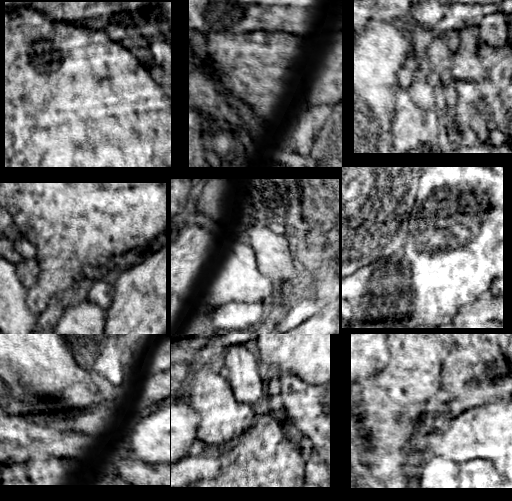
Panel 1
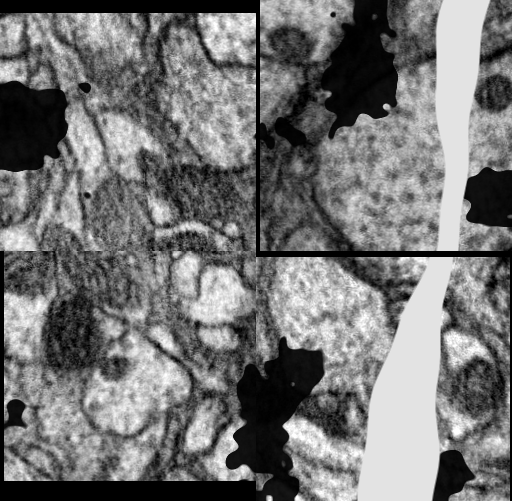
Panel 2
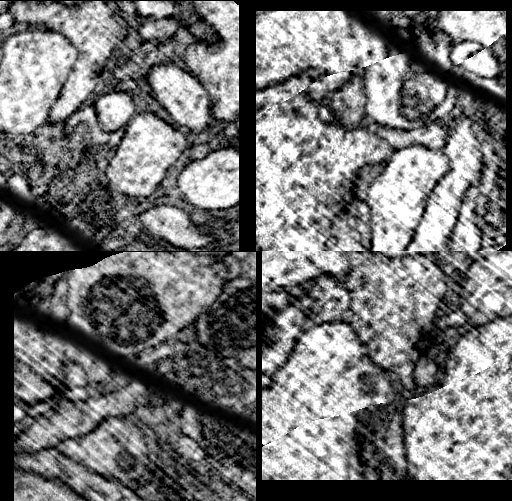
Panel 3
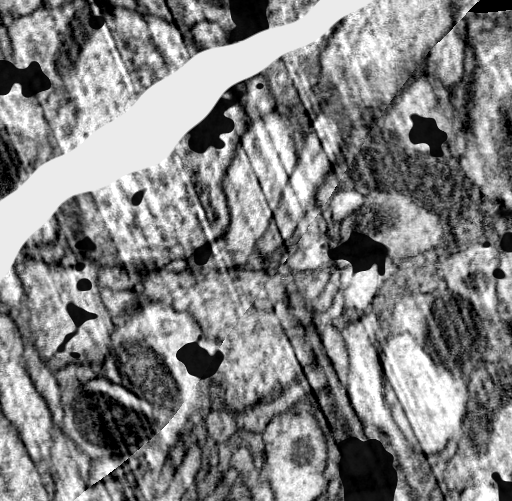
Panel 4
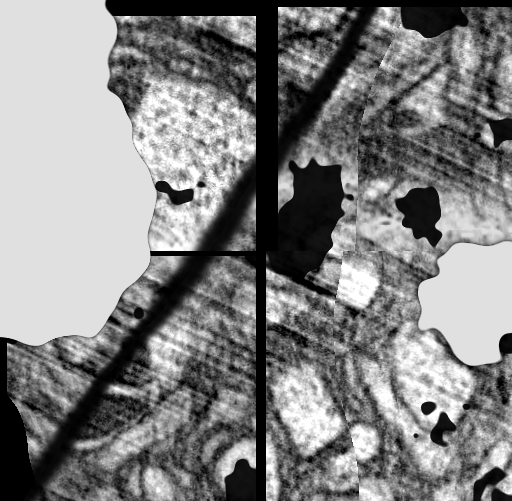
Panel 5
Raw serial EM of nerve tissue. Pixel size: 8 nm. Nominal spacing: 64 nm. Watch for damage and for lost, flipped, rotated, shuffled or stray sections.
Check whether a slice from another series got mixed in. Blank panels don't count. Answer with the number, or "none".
none

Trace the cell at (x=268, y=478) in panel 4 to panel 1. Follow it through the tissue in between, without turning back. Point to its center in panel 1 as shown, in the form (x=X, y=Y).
(x=221, y=419)

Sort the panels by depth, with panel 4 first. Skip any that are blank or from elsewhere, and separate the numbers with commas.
4, 5, 3, 2, 1

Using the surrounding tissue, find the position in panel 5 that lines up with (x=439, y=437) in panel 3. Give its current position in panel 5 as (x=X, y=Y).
(x=189, y=117)

